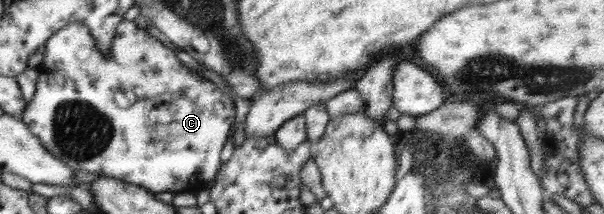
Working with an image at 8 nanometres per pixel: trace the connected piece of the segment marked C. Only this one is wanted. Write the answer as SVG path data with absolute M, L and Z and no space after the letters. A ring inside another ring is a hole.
M123 19L118 24L117 31L112 39L112 47L108 57L104 57L100 53L100 49L96 47L94 37L90 33L90 29L86 28L78 22L71 23L56 31L48 38L48 41L43 45L46 47L43 53L43 61L41 66L37 68L39 76L37 79L36 91L34 97L27 103L24 113L20 118L28 129L40 139L41 144L52 154L52 156L64 161L64 164L75 169L86 169L92 173L104 173L109 177L120 179L120 181L131 182L132 185L137 185L151 191L154 194L162 191L170 191L173 194L182 191L193 190L198 192L202 189L205 182L210 183L214 176L218 175L220 166L222 166L222 159L220 158L220 151L227 142L228 134L232 129L235 121L235 104L228 94L220 91L212 81L205 79L203 76L196 75L191 69L184 66L182 62L176 57L175 51L165 47L157 38L150 36L147 30L140 29L135 21L127 21ZM118 91L132 91L136 95L136 102L132 103L130 107L122 109L116 105L114 101L114 93Z

